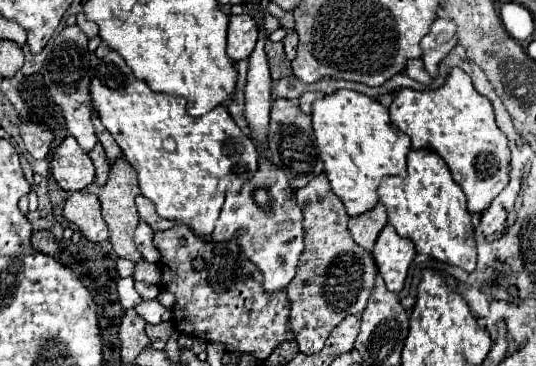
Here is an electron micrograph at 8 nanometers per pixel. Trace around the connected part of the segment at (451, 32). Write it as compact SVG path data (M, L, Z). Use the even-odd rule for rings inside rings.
M437 18L429 30L429 34L421 40L423 48L423 64L431 76L437 76L439 62L459 44L457 28L453 22Z

